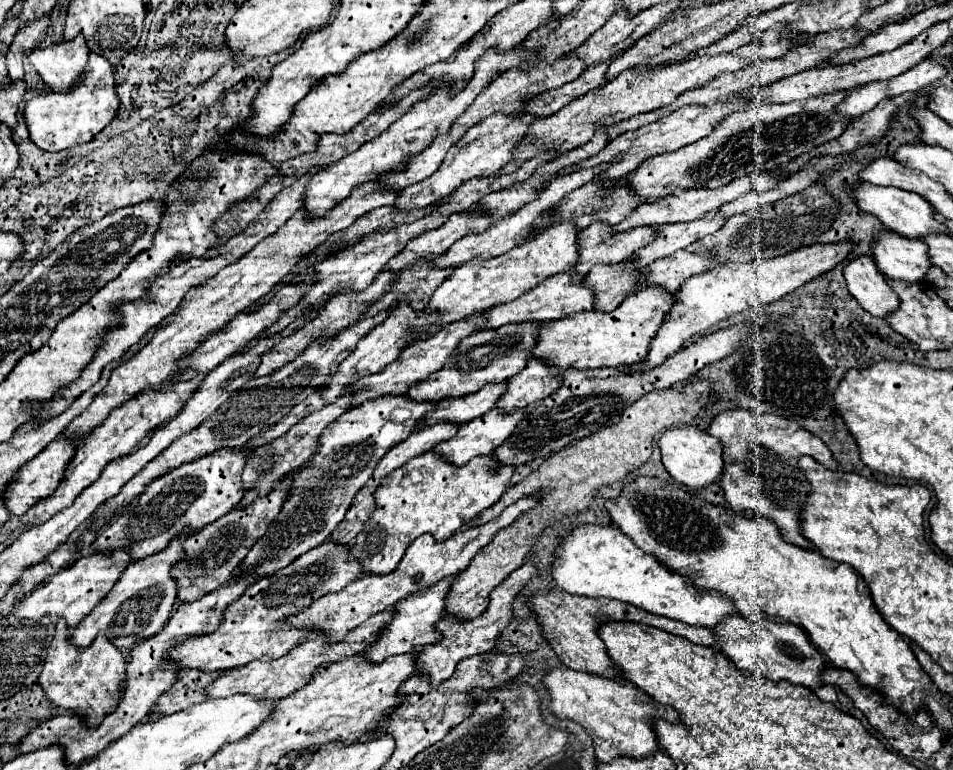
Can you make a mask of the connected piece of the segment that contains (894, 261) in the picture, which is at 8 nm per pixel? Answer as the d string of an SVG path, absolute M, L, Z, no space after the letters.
M896 232L878 236L874 244L874 262L882 274L906 284L924 282L928 268L932 268L926 242L902 238Z

